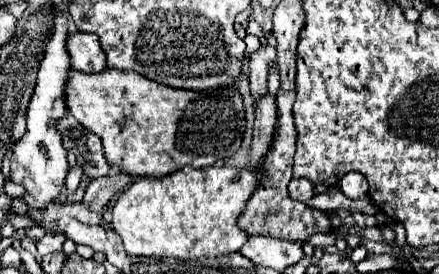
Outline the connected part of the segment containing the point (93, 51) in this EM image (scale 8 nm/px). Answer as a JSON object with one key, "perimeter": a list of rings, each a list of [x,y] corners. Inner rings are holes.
{"perimeter":[[[71,33],[67,37],[67,51],[71,53],[71,67],[81,73],[99,73],[107,67],[99,37],[91,33]]]}

